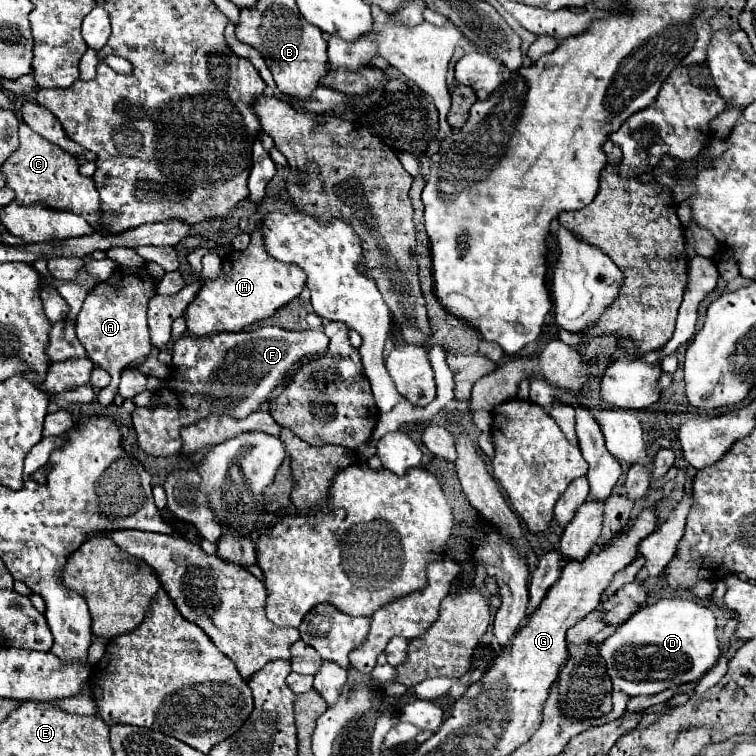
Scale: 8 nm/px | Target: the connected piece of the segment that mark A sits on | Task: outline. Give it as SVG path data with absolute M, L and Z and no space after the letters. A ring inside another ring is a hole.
M146 263L138 267L120 267L114 275L88 293L76 319L76 335L84 345L88 359L110 373L110 384L97 395L102 406L113 403L120 382L120 373L134 363L134 359L152 351L146 315L152 295L156 295L156 281L150 275ZM114 282L114 283L109 283Z

